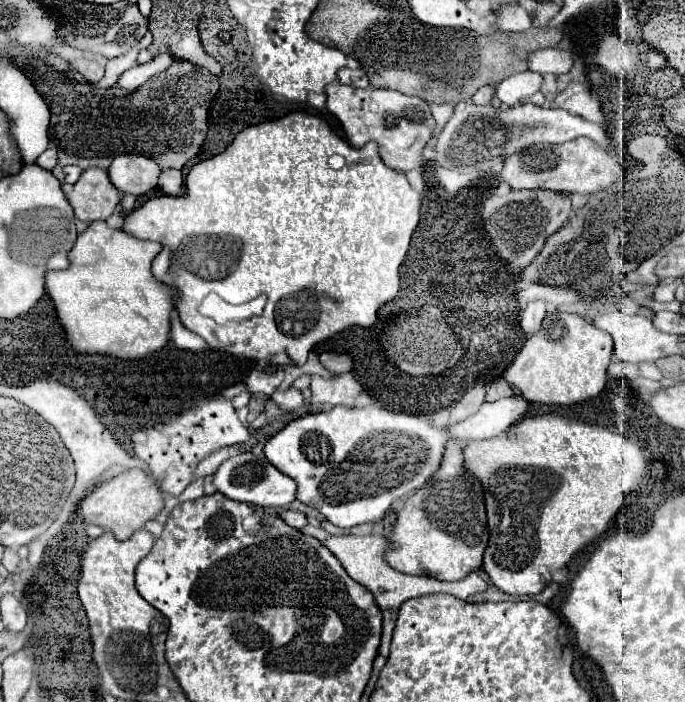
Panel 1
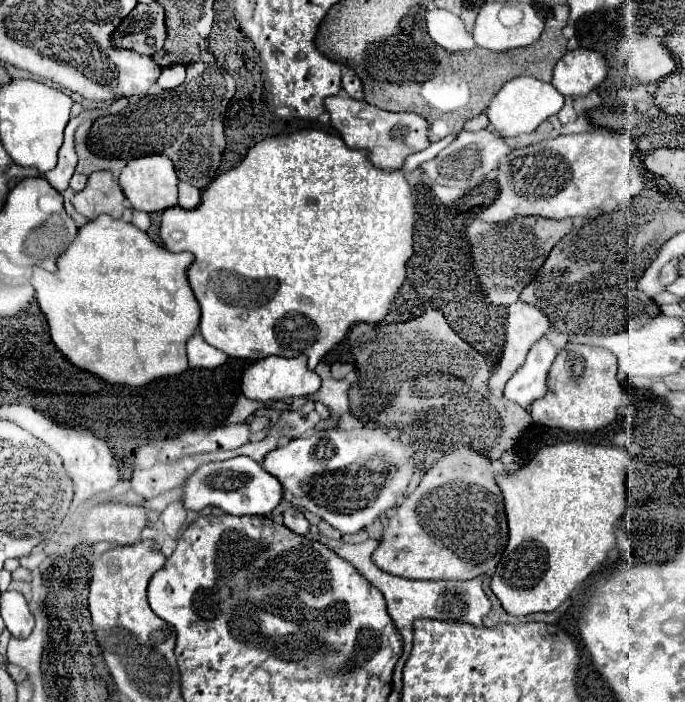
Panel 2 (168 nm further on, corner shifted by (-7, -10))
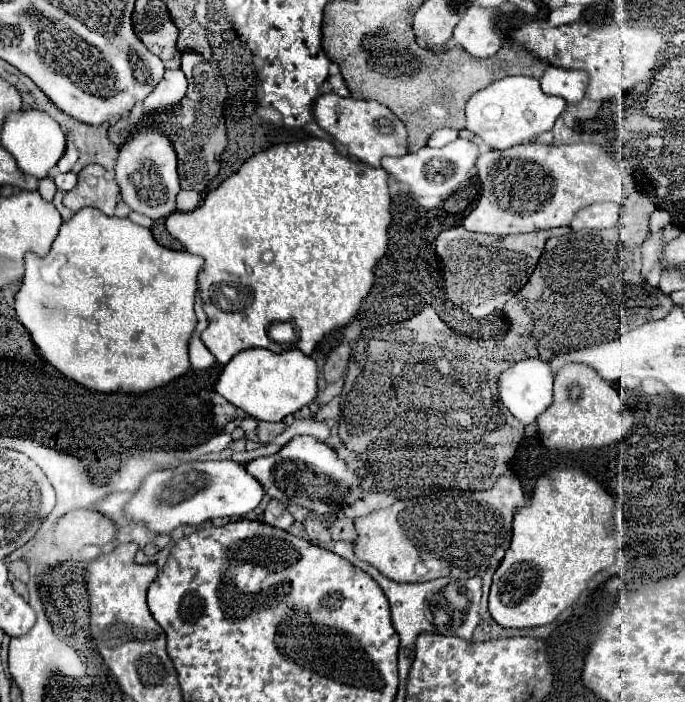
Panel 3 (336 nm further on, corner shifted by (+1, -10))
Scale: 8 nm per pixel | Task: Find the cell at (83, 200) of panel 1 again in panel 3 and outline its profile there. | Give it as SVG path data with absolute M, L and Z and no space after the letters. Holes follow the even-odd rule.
M88 164L78 174L78 184L64 196L64 206L78 212L84 206L102 210L106 216L114 216L118 202L118 184L100 164Z

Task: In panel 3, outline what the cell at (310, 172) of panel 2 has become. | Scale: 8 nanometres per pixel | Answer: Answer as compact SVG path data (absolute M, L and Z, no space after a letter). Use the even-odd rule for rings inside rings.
M308 138L308 140L298 140L298 142L290 142L290 144L278 144L272 146L260 154L254 154L248 162L244 162L244 166L230 176L228 180L224 180L216 190L208 192L208 196L204 198L202 206L198 206L192 212L174 212L166 218L166 230L178 238L184 248L190 254L202 256L204 258L204 268L198 276L198 284L202 290L202 302L204 302L204 312L208 316L208 328L200 334L204 346L214 354L214 358L220 364L228 364L230 358L234 354L238 354L240 350L246 348L268 348L272 352L282 352L282 346L272 342L268 338L268 326L272 322L290 322L294 324L294 328L298 330L298 342L296 348L302 350L304 354L312 354L314 346L334 328L346 326L360 310L360 302L368 296L372 284L374 284L374 266L376 262L384 256L386 246L388 246L388 226L392 220L390 214L390 194L388 194L388 172L382 168L370 168L364 166L356 160L352 160L350 156L342 156L336 146L328 140L320 140L320 138ZM222 288L234 288L236 290L236 298L234 300L226 300L226 294L222 296Z

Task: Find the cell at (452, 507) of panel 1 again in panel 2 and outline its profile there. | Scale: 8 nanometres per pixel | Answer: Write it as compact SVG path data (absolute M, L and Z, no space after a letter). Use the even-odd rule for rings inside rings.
M454 446L452 450L446 450L434 466L430 466L428 474L422 478L422 484L390 518L380 546L372 554L374 564L388 574L416 580L472 580L484 574L490 576L502 558L508 540L502 492L492 478L502 468L504 466L500 462L492 462L484 454L476 454L472 446Z

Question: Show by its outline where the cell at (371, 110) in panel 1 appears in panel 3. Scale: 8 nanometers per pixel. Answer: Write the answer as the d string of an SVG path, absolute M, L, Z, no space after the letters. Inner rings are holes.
M334 92L320 96L314 102L314 120L318 126L328 132L336 142L340 142L354 160L362 164L380 166L380 158L384 156L402 156L406 154L406 128L404 124L380 102L376 100L356 100L356 98L342 98Z

